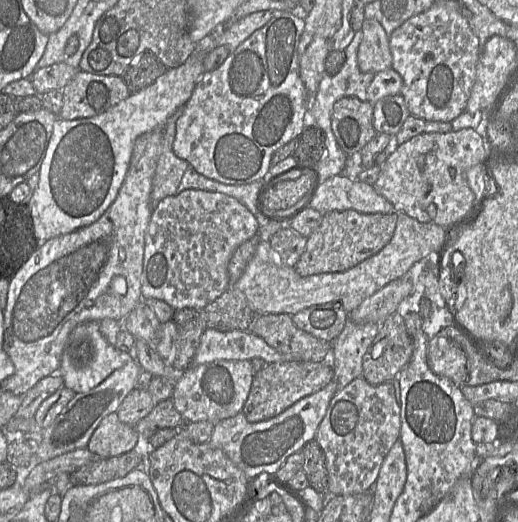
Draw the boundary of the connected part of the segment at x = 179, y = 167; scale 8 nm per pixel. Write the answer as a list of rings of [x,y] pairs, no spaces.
[[[180,107],[165,123],[161,153],[153,177],[151,204],[154,209],[165,197],[174,195],[189,163],[175,155],[172,146],[176,133],[176,121],[183,112]]]

